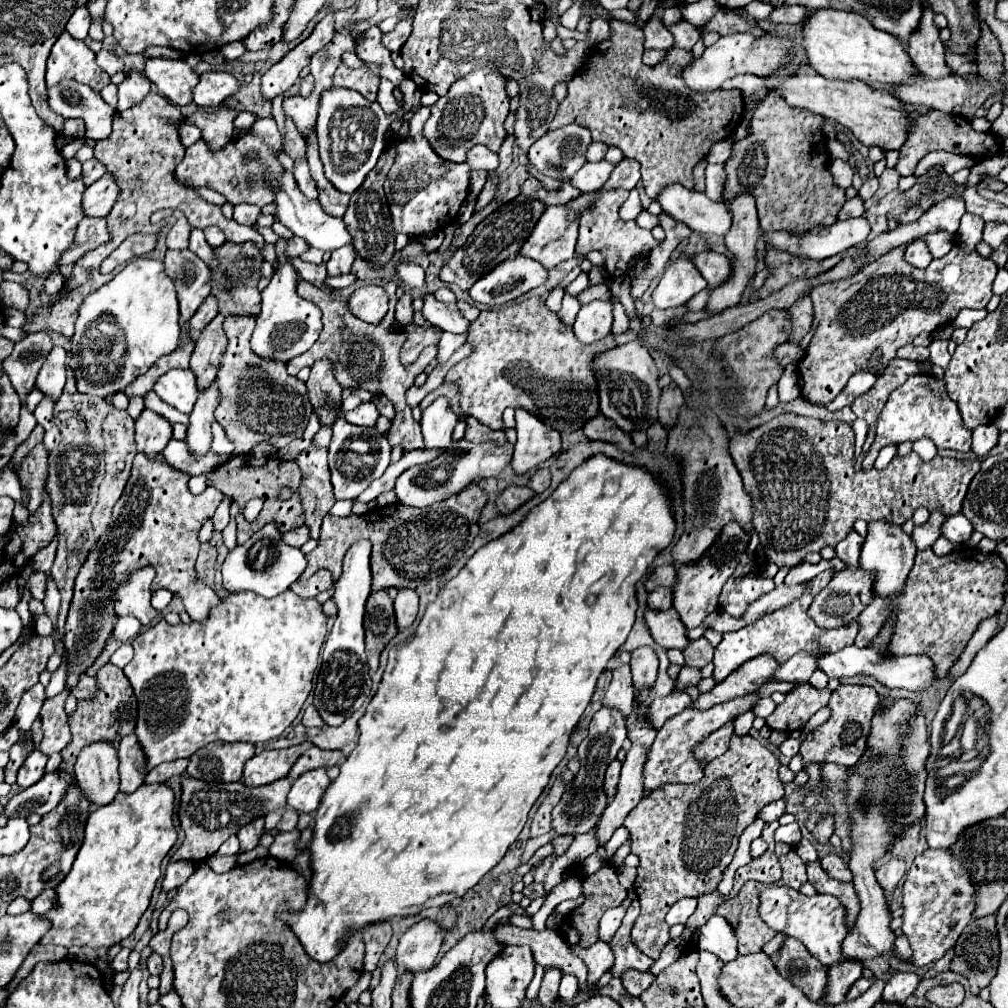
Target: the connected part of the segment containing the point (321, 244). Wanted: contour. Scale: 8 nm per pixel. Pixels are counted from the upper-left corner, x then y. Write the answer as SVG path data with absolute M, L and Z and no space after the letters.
M287 171L281 175L281 177L271 177L271 183L279 189L277 189L277 197L275 197L275 203L277 203L277 219L289 229L293 231L293 235L297 237L303 237L305 241L309 241L311 247L315 249L321 249L325 253L331 253L339 247L345 247L349 245L351 249L355 249L355 243L353 243L353 237L351 233L347 231L347 227L341 217L331 217L327 215L321 205L317 201L307 201L307 197L297 189L297 183L293 179L293 175L289 175Z

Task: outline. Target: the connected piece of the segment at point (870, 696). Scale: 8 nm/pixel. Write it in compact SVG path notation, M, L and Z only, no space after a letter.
M841 683L829 699L831 717L813 729L813 739L801 743L803 765L811 763L838 763L846 767L855 765L865 752L865 741L871 729L871 717L879 707L879 695L869 685L845 685Z

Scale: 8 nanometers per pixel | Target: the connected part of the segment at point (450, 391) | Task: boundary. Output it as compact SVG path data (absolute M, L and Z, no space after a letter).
M443 383L441 387L437 387L435 391L431 391L423 401L421 401L421 409L425 409L433 399L437 399L437 397L447 397L449 399L449 405L451 405L451 409L455 411L455 414L461 414L461 408L459 405L459 396L458 396L458 387L455 383L447 384Z

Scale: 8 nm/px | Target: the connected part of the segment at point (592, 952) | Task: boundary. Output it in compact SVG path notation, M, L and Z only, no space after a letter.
M595 943L589 949L577 949L577 945L569 947L589 967L589 983L597 983L599 977L613 965L613 949L609 943Z

